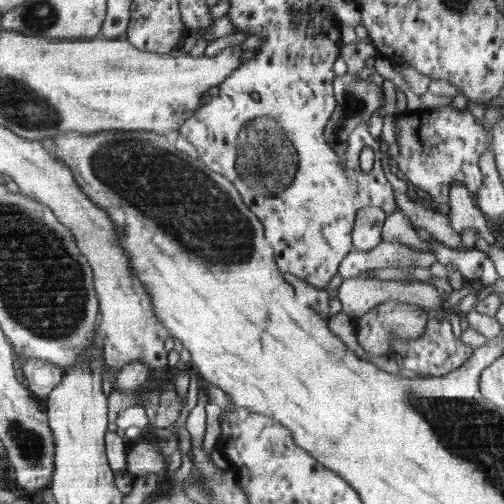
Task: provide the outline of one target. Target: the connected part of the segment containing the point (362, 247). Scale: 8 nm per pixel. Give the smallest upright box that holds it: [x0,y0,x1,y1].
[354,206,383,251]

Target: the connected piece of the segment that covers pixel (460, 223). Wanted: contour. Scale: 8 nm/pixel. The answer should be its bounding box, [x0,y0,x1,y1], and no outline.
[446,183,495,246]

